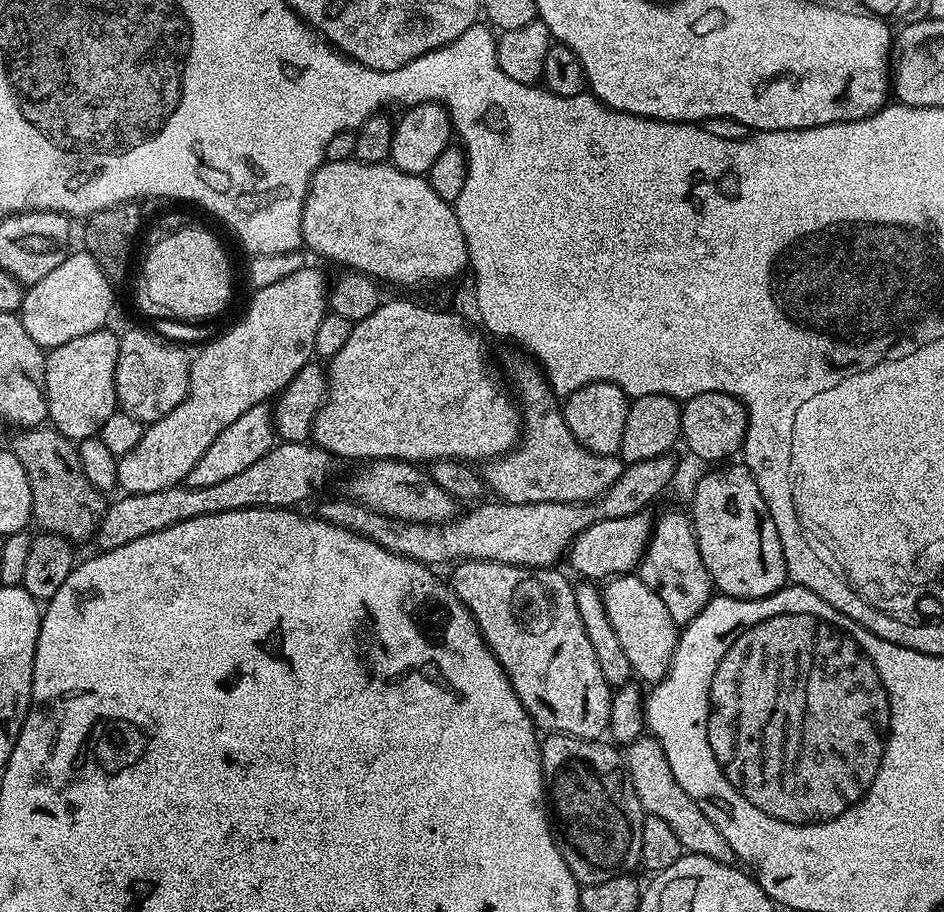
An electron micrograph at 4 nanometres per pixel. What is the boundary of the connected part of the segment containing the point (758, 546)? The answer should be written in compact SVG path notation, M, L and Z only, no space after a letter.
M728 462L713 468L716 469L697 482L690 511L696 545L702 554L702 562L706 562L706 570L712 576L712 583L723 595L737 596L740 600L757 600L774 594L785 587L788 571L782 554L782 542L778 538L774 518L770 518L770 510L762 498L762 490L758 490L758 482L754 482L750 470L743 463Z

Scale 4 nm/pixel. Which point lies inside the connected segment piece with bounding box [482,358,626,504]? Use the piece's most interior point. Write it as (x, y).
(548, 464)

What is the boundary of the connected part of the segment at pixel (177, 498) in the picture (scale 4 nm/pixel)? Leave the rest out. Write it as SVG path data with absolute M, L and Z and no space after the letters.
M277 443L254 466L233 474L215 486L202 486L201 488L189 488L177 486L166 490L154 490L154 494L124 494L107 505L104 509L104 517L98 526L94 537L95 547L101 552L109 552L118 546L126 546L126 542L134 542L134 538L142 538L146 534L154 534L158 530L166 530L166 526L174 526L178 522L186 522L190 518L202 518L206 514L222 514L226 510L242 510L243 508L292 508L300 506L307 496L312 496L332 476L337 461L324 448L316 447L315 443L290 444Z

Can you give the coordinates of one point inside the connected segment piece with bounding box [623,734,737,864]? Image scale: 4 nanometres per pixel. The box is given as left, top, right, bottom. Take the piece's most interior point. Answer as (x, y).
(658, 792)

